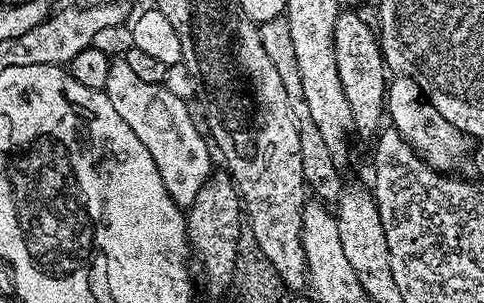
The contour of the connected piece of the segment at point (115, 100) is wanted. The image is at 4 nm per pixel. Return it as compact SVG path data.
M122 56L111 61L104 93L108 100L112 100L112 108L116 108L120 120L124 120L124 124L136 132L140 144L144 144L152 160L156 160L160 180L164 180L164 188L168 188L174 203L183 208L190 207L200 188L204 187L212 175L212 146L195 131L191 117L188 116L187 99L176 96L163 83L147 84L145 80L140 80L140 76L128 68L125 57Z

